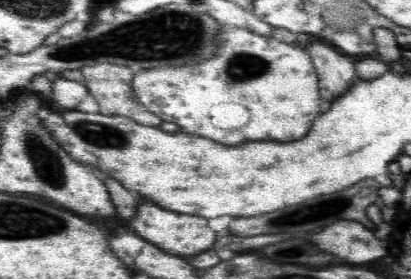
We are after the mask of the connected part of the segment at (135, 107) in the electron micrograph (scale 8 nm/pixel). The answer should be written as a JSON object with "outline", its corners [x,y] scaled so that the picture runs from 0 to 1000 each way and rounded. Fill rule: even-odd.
{"outline":[[[238,226],[224,240],[195,240],[195,276],[204,276],[204,305],[217,319],[217,333],[236,362],[241,398],[265,416],[311,416],[331,430],[338,444],[384,455],[397,434],[389,416],[365,405],[336,358],[321,323],[321,283],[328,262],[314,240],[273,233],[270,226]]]}

